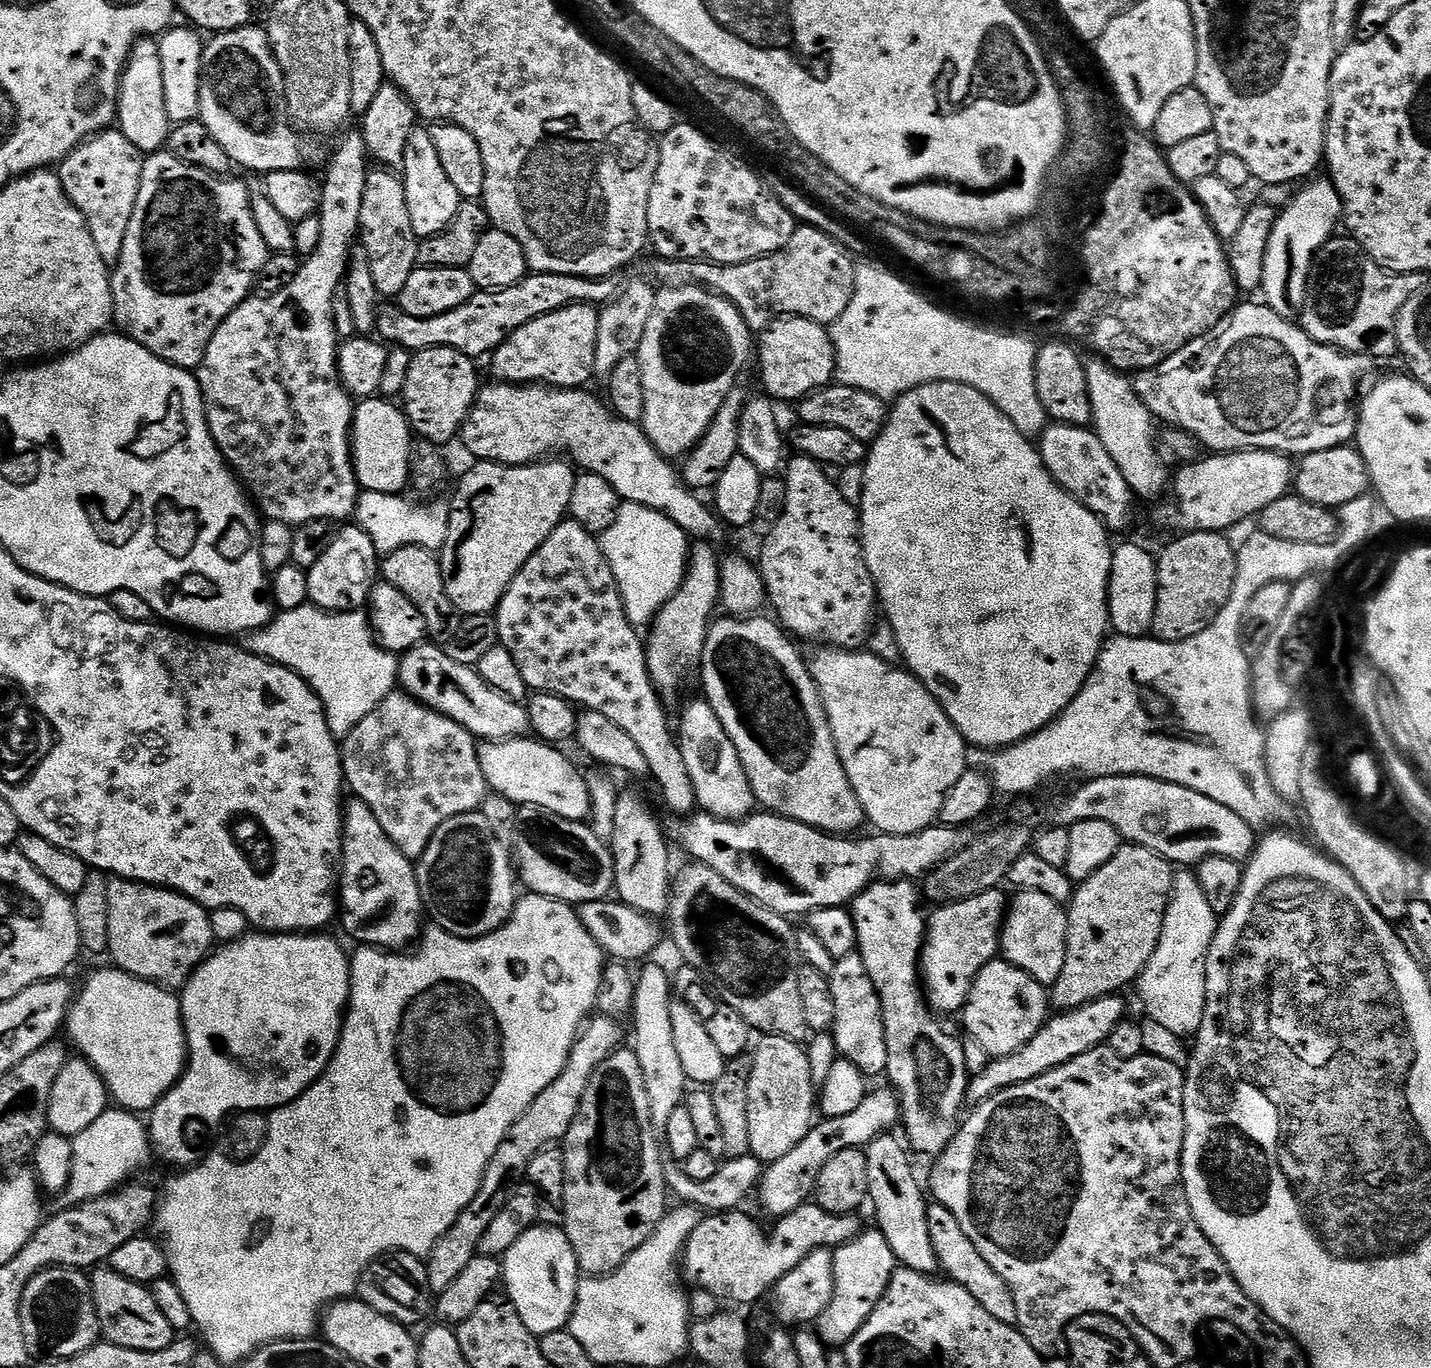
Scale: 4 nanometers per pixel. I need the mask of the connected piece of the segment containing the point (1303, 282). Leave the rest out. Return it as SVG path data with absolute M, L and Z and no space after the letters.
M1327 178L1315 180L1305 183L1301 187L1305 188L1284 209L1279 209L1276 225L1266 246L1262 296L1268 307L1279 316L1292 318L1303 308L1308 293L1308 276L1312 272L1316 253L1337 235L1336 227L1342 224L1344 204L1332 181Z

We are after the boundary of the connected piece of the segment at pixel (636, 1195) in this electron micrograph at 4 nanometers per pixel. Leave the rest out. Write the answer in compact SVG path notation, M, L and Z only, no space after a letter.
M631 1047L617 1048L594 1070L590 1084L582 1094L578 1114L563 1138L562 1147L566 1162L562 1227L574 1246L581 1273L605 1276L618 1270L618 1266L622 1266L622 1262L626 1262L626 1258L630 1258L630 1254L634 1254L634 1250L638 1250L638 1246L654 1234L670 1208L670 1193L664 1181L665 1161L660 1160L662 1144L654 1134L642 1066L638 1066L638 1058Z

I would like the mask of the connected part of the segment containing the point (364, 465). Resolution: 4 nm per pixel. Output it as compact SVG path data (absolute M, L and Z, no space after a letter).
M364 398L355 405L352 414L352 465L356 480L366 492L381 492L387 496L403 493L410 484L414 433L408 417L388 398Z

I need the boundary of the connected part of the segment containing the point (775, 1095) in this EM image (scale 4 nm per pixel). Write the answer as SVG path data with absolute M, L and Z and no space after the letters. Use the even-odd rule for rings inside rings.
M764 1036L761 1044L755 1045L751 1053L752 1064L748 1068L748 1097L750 1098L750 1153L762 1162L771 1162L783 1158L806 1138L814 1123L814 1109L818 1104L818 1090L813 1087L810 1078L810 1058L803 1043L782 1038Z

